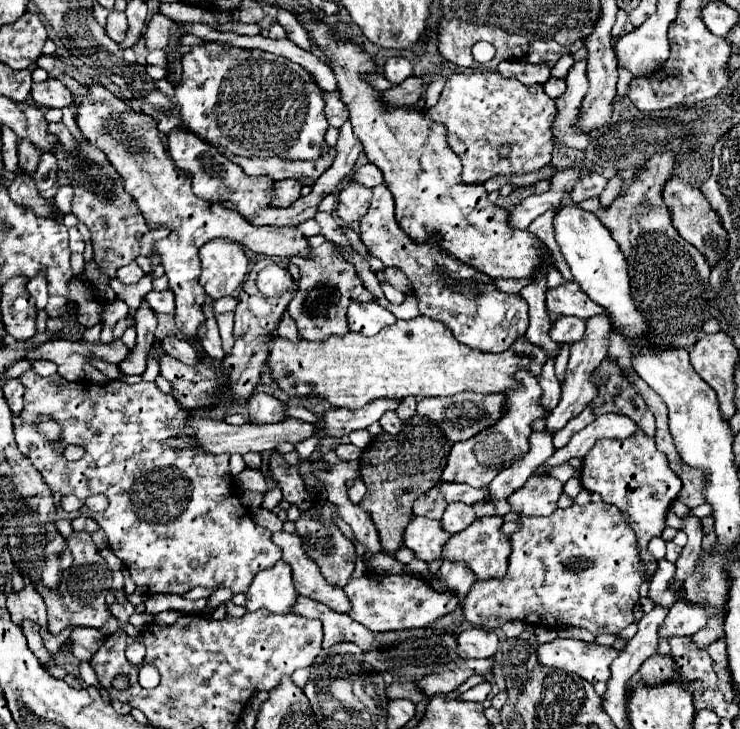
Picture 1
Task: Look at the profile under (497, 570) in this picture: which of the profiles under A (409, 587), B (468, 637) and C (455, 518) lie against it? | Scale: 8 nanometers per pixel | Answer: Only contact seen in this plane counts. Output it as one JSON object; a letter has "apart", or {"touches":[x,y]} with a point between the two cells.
{"A":"apart","B":"apart","C":{"touches":[464,528]}}

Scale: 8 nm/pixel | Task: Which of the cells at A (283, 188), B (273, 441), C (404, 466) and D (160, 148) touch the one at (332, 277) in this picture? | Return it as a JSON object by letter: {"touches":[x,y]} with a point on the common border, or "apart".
{"A":"apart","B":"apart","C":"apart","D":{"touches":[302,256]}}

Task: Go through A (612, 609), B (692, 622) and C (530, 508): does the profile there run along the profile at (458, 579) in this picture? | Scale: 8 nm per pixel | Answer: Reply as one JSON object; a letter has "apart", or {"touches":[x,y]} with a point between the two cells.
{"A":{"touches":[468,592]},"B":"apart","C":"apart"}

